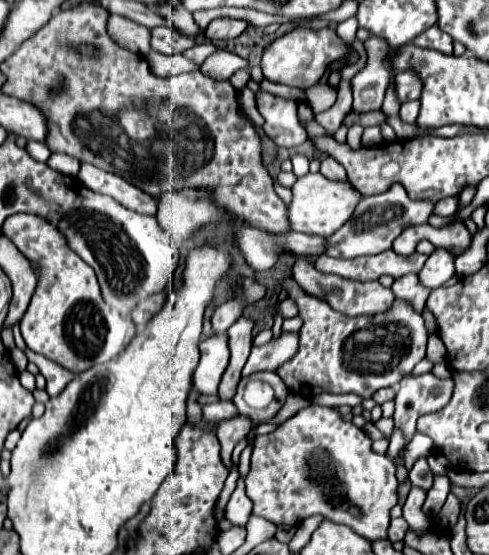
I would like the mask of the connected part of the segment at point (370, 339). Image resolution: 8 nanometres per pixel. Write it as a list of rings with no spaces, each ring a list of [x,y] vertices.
[[[291,277],[283,281],[289,297],[299,307],[303,327],[299,331],[299,353],[279,369],[279,377],[295,395],[315,397],[319,393],[355,393],[371,397],[381,387],[393,387],[407,377],[425,357],[427,329],[425,319],[409,301],[395,299],[387,313],[343,317],[325,301],[307,297]]]

